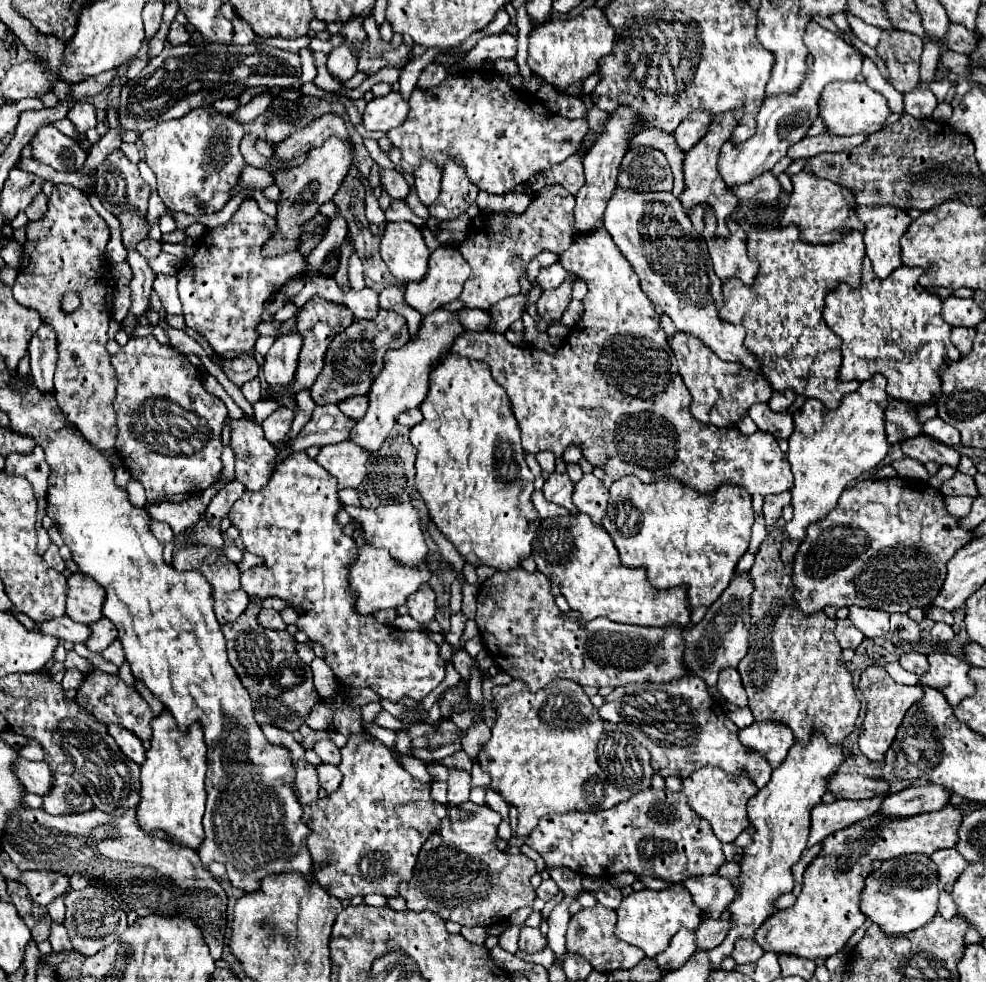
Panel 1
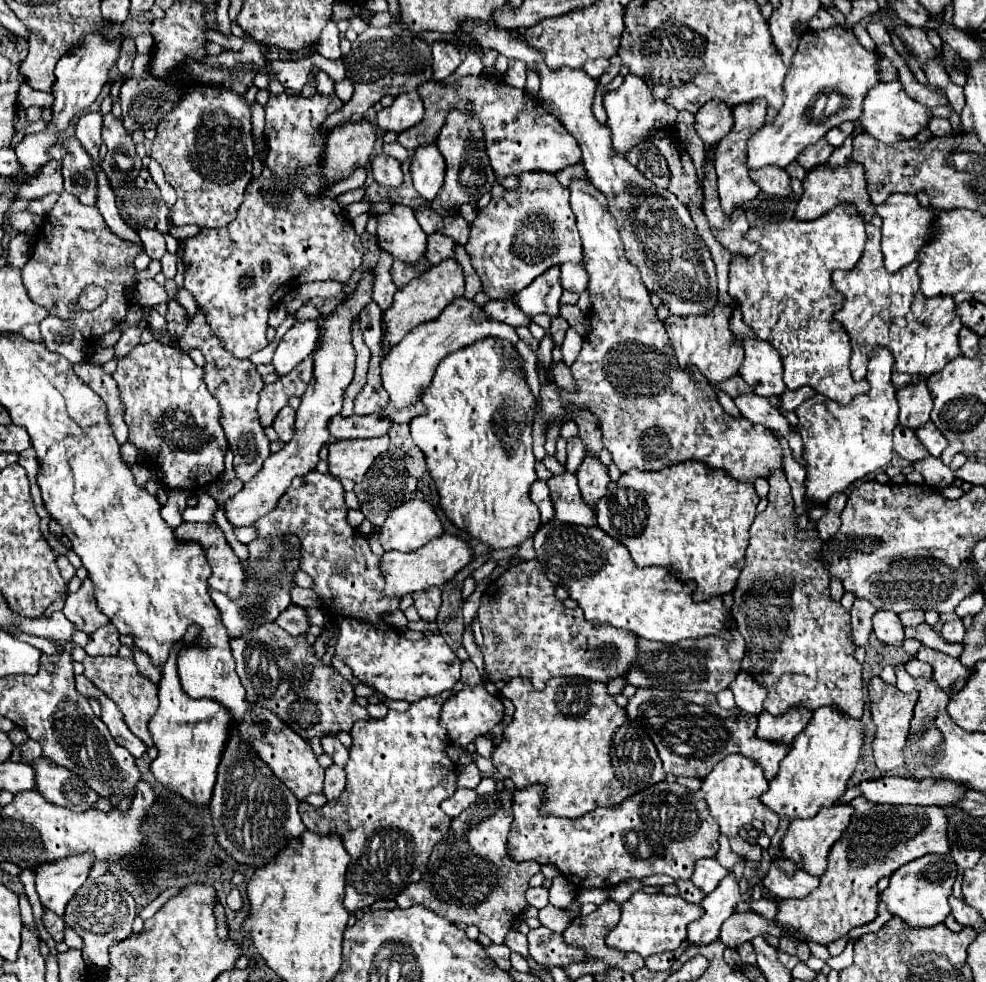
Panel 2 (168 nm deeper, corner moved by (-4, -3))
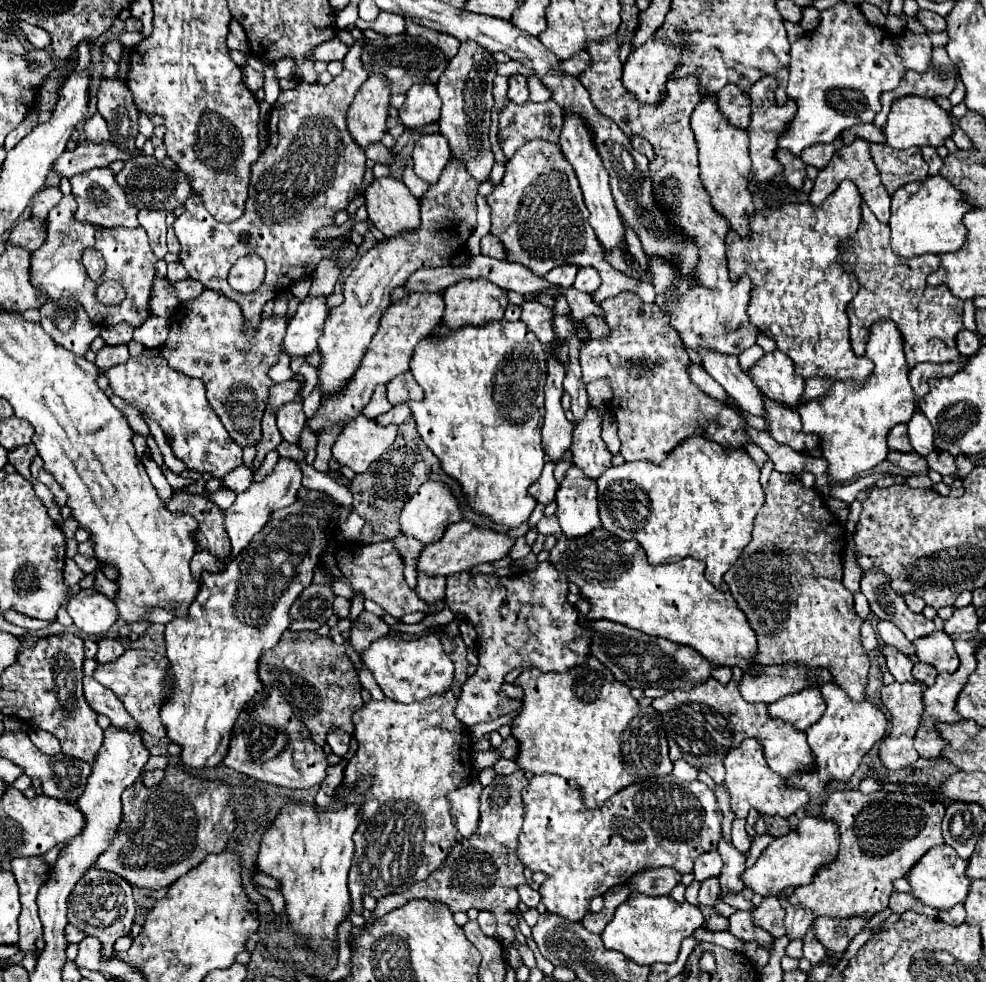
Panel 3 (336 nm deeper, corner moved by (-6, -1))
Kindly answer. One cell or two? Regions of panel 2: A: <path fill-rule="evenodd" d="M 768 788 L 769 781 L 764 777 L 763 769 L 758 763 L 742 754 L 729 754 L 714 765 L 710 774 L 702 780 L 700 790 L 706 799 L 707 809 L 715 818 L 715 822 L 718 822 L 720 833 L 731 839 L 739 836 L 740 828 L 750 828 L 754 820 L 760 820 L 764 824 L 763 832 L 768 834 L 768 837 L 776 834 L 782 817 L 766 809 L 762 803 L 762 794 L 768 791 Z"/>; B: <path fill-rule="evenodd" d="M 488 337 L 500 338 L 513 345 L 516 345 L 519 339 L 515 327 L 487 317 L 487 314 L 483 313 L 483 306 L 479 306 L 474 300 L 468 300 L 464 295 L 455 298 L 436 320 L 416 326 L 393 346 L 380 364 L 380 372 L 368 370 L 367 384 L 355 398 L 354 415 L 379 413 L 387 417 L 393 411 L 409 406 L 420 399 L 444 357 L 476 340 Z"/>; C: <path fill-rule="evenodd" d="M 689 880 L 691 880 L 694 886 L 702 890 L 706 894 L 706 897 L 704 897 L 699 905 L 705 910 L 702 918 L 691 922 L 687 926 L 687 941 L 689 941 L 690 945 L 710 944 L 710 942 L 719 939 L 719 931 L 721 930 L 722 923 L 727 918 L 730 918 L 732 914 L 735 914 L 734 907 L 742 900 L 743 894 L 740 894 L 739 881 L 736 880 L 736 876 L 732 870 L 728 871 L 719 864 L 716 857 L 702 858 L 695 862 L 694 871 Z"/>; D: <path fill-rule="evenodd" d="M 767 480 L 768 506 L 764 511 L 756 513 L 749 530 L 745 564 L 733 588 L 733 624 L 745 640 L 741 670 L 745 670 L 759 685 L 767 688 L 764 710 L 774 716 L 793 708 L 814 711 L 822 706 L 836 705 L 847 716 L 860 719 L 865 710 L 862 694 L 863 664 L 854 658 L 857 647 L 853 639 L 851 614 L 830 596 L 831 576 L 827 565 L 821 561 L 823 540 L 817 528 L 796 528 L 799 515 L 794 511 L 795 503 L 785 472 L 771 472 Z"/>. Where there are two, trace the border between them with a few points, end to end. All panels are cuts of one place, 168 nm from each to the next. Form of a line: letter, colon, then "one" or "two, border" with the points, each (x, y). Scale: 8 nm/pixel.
A: one
B: two, border (380, 372), (381, 383), (388, 395), (388, 402), (387, 406), (378, 412)
C: two, border (728, 871), (713, 891), (706, 895)
D: one

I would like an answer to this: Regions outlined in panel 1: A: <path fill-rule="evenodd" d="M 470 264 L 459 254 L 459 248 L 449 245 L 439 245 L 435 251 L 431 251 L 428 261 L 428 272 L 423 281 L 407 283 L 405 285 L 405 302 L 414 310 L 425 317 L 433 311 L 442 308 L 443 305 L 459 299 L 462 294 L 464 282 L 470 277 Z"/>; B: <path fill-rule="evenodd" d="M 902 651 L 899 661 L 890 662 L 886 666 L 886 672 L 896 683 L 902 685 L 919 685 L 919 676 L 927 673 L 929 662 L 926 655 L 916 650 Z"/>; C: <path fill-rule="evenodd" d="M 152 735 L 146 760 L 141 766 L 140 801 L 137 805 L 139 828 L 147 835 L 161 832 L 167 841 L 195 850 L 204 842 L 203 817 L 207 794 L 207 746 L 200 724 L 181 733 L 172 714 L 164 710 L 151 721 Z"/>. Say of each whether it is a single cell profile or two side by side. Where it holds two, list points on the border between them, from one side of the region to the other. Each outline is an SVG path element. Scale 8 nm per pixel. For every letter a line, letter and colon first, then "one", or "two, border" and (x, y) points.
A: one
B: two, border (899, 661), (906, 670), (910, 670), (918, 676)
C: one

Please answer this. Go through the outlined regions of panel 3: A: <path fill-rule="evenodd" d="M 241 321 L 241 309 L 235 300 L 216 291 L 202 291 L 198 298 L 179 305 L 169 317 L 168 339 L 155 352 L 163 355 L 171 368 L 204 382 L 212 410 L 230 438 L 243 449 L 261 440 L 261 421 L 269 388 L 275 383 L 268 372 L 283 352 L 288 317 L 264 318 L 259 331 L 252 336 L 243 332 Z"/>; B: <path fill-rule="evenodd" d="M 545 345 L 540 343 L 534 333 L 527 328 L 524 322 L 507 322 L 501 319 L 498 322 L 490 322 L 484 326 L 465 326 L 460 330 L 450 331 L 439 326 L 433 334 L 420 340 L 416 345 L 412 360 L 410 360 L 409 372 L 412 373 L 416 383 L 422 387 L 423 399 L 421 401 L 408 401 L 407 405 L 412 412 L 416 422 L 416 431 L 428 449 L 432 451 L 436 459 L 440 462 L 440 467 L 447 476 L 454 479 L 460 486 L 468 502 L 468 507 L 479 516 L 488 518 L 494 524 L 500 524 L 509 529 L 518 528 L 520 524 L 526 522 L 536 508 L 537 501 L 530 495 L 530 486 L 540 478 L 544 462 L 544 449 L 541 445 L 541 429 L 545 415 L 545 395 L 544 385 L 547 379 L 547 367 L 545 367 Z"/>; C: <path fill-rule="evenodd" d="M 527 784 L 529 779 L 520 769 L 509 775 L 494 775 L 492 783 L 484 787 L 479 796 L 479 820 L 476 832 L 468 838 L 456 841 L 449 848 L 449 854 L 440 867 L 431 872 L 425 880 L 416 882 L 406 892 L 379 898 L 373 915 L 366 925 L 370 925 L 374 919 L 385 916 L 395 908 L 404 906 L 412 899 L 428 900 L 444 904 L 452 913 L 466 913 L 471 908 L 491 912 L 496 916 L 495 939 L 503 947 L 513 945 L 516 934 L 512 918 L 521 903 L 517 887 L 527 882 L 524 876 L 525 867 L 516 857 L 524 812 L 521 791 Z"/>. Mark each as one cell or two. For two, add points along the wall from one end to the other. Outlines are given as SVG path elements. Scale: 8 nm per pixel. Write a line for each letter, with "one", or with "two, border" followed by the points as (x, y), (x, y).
A: one
B: one
C: one

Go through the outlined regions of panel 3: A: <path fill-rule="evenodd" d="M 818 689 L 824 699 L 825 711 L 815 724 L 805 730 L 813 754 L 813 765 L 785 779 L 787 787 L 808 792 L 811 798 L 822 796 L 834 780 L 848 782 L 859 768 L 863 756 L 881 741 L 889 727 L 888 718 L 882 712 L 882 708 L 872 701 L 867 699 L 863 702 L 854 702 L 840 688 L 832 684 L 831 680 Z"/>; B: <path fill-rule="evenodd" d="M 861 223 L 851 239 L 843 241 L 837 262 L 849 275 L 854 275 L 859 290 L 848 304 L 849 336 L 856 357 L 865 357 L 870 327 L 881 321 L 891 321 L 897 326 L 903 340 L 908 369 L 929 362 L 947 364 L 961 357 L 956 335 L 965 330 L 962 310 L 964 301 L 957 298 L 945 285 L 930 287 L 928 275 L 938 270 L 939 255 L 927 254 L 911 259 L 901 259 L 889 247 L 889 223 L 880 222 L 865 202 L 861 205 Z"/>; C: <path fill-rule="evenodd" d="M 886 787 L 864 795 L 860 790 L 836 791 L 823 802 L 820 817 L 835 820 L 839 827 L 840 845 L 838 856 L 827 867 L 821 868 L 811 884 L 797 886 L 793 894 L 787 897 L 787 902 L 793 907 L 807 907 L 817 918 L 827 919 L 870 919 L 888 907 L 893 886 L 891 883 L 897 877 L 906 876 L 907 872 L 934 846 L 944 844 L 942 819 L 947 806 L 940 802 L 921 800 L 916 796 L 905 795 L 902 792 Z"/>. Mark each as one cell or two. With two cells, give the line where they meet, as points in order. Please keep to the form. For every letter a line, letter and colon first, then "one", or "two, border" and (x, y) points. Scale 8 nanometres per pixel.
A: one
B: one
C: one

